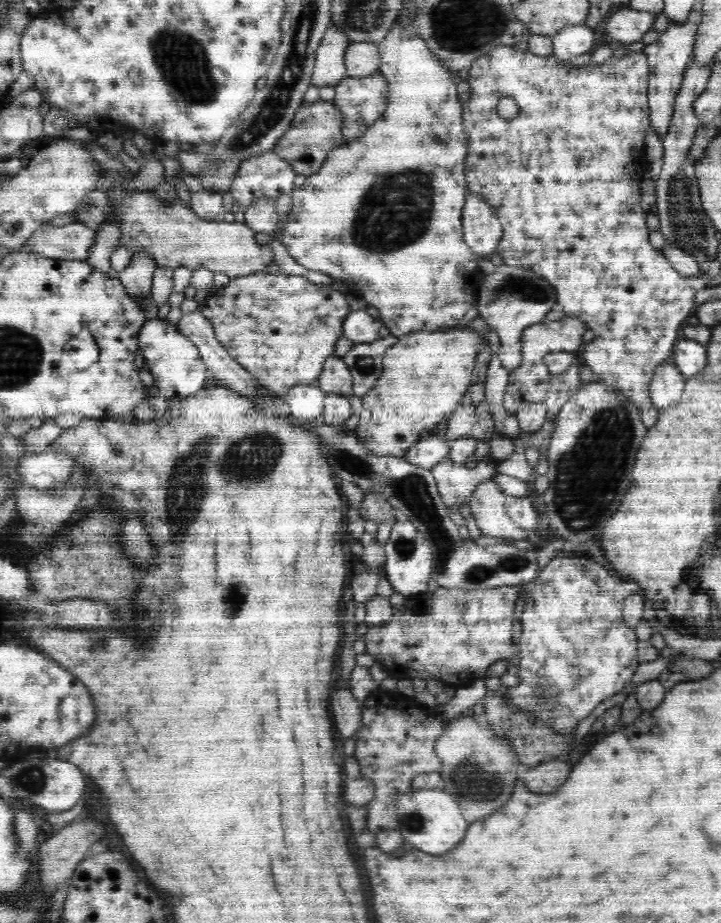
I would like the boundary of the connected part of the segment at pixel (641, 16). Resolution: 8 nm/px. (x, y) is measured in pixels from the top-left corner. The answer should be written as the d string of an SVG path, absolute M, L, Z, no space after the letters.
M622 8L603 22L604 32L623 45L641 41L652 24L656 14L646 9Z

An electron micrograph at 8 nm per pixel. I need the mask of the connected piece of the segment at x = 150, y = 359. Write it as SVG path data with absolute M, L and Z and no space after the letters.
M155 316L146 319L139 328L138 336L135 337L136 344L140 344L140 350L146 358L145 365L160 388L162 396L173 400L184 400L184 398L198 392L206 384L210 376L205 361L199 355L197 346L184 333L174 326L168 326L166 320L160 320Z

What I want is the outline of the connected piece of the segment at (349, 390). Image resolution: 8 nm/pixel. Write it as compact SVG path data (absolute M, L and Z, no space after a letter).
M330 355L323 364L316 382L325 393L353 394L353 377L340 356Z

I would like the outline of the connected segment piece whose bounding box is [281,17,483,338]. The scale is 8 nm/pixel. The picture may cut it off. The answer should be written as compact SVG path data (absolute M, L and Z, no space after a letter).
M399 17L386 34L386 38L378 44L381 56L379 71L386 77L388 87L388 104L386 116L378 120L378 124L370 126L360 139L344 144L342 147L334 148L329 158L322 164L318 173L308 177L305 184L294 188L290 197L293 201L283 233L281 234L282 244L291 254L291 257L308 270L327 275L336 281L344 281L349 286L352 294L364 298L368 306L376 306L380 312L380 318L384 326L390 328L392 336L402 338L410 332L436 332L442 326L456 326L458 320L462 320L464 314L472 308L475 302L478 288L483 278L480 276L478 266L479 257L465 244L463 236L463 208L466 198L470 192L466 183L466 163L469 158L469 134L464 125L462 114L463 104L458 100L458 92L454 86L454 80L450 78L448 70L442 66L443 62L430 52L428 45L423 38L408 36L399 24Z

